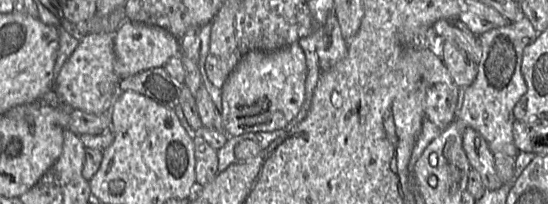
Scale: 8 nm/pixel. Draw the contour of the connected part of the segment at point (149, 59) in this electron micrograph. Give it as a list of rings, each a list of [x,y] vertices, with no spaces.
[[[125,21],[113,36],[114,72],[120,80],[147,69],[162,67],[180,52],[179,39],[159,26]]]

